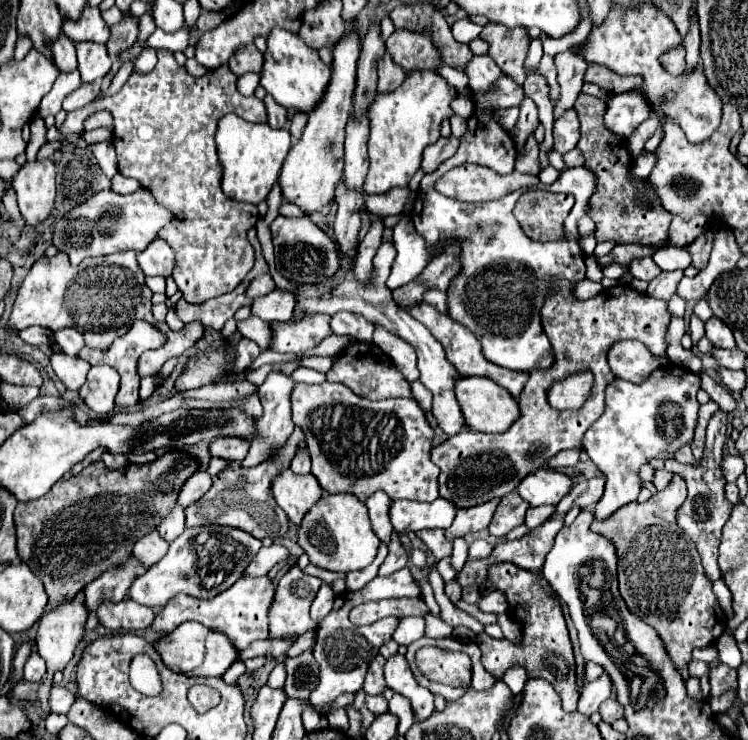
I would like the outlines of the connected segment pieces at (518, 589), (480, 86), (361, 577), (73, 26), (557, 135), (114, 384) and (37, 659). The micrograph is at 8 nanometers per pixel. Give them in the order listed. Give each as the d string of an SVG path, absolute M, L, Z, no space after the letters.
M501 562L493 568L489 568L489 580L497 584L497 588L505 594L509 604L509 618L513 618L521 628L521 642L511 642L507 638L491 638L487 634L477 636L477 644L483 652L483 666L497 678L503 678L503 674L513 666L521 664L527 670L529 678L543 678L553 684L553 688L559 692L563 700L563 708L567 712L573 712L577 708L579 698L579 686L575 676L575 658L573 648L569 640L569 632L565 626L565 618L561 612L561 604L557 598L553 598L551 586L541 578L539 572L529 572L519 566L513 566L509 562Z
M473 56L473 60L469 62L469 68L465 68L467 72L467 78L469 78L469 88L475 92L475 94L485 94L493 88L493 84L501 78L501 70L499 66L487 56Z
M381 542L375 560L367 568L361 568L361 570L355 570L355 572L347 574L347 590L361 590L371 578L375 578L377 572L379 572L379 566L385 560L385 556L387 556L387 544Z
M87 6L77 22L63 22L63 32L73 42L91 40L91 42L107 44L107 40L111 36L111 28L101 18L99 8L93 8L93 6Z
M575 108L565 110L553 126L553 140L555 140L555 150L559 154L565 154L569 150L573 150L579 142L579 118Z
M93 366L87 374L85 384L79 390L81 400L97 412L97 416L105 416L113 410L113 398L119 390L119 374L111 366Z
M33 652L31 656L29 656L29 660L27 660L27 664L25 664L25 672L23 672L23 678L27 680L27 682L41 682L43 680L43 676L45 676L45 660L37 654L37 652Z

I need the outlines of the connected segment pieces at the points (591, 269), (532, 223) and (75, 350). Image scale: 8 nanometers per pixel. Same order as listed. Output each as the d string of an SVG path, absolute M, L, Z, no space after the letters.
M592 257L585 258L586 265L586 278L595 282L600 282L603 278L602 269L603 267L597 264L597 261Z
M529 190L517 200L515 218L531 240L563 240L563 223L573 205L569 194Z
M63 328L59 332L55 332L55 344L69 356L75 356L79 354L79 350L85 346L83 342L83 336L77 332L77 330L71 330L71 328Z

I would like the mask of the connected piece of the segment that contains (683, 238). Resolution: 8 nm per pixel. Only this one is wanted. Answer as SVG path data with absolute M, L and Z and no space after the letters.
M673 216L671 228L669 228L671 246L691 244L699 234L705 232L705 226L707 226L707 216L693 216L691 220L685 220L681 216Z

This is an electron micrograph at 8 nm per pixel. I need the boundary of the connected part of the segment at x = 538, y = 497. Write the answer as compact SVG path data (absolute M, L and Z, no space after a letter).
M537 470L521 480L517 492L529 506L559 504L559 500L571 490L571 478L557 470Z

